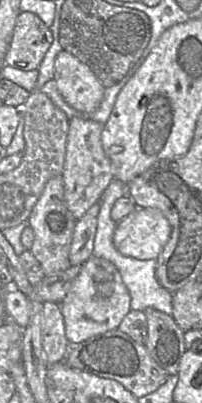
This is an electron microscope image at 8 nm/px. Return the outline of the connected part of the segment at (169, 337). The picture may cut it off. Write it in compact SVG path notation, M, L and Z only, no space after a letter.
M153 308L144 311L148 323L146 348L151 358L170 376L178 375L180 360L186 351L184 332L178 326L172 315L165 314Z

